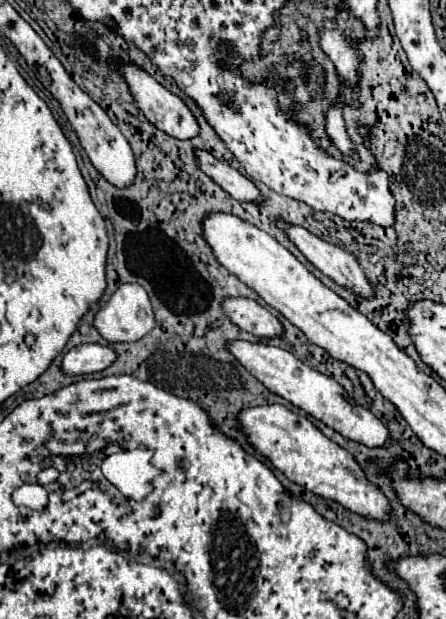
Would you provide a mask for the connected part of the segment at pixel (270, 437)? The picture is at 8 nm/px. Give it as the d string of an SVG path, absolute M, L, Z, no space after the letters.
M261 406L241 412L241 426L249 442L259 454L269 458L275 468L279 468L289 480L301 484L305 490L339 502L347 510L377 522L387 522L391 518L391 504L383 490L373 484L351 452L329 440L319 428L315 428L305 416L287 410L285 406Z

